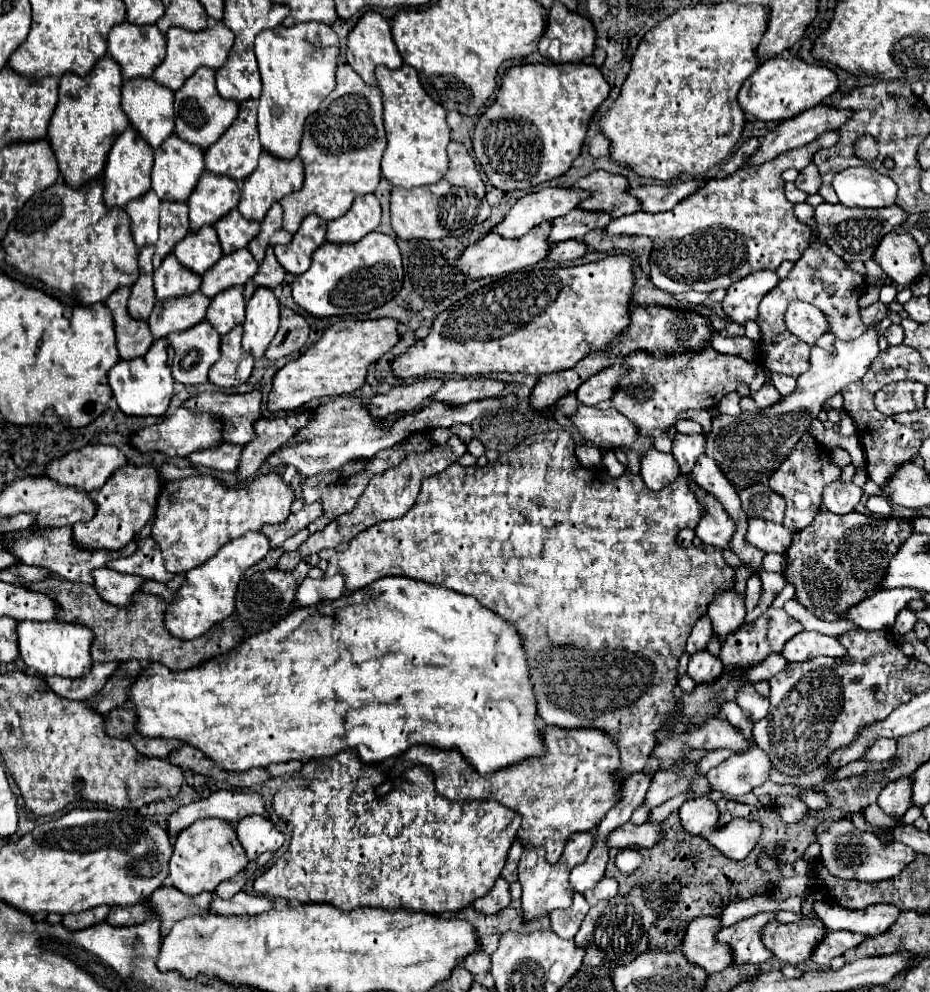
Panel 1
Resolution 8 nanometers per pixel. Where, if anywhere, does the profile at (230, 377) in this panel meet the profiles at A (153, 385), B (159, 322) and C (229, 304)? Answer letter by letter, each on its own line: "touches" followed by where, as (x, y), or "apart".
A: apart
B: apart
C: touches (231, 329)

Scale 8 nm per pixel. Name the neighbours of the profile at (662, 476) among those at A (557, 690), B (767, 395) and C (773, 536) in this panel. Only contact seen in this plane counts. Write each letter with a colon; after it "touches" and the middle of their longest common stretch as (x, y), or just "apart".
A: touches (658, 489)
B: apart
C: apart

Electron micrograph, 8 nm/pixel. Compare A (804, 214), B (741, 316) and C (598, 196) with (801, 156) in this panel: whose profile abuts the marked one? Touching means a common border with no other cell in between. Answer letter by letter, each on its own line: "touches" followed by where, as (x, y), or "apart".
A: touches (802, 221)
B: touches (751, 273)
C: touches (627, 214)

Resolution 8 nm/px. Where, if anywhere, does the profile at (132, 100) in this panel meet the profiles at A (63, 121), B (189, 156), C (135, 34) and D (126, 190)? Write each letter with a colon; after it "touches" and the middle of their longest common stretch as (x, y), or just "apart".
A: touches (121, 106)
B: touches (164, 141)
C: touches (137, 77)
D: touches (142, 137)

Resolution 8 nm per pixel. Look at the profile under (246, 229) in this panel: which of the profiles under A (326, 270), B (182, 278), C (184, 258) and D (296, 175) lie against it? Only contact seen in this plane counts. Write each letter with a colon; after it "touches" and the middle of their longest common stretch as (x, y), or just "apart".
A: apart
B: apart
C: touches (218, 240)
D: touches (246, 217)

